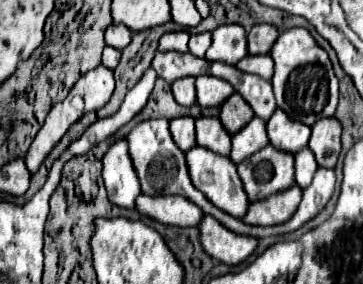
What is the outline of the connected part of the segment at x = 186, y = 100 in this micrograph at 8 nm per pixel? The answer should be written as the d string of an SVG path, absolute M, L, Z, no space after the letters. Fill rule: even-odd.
M180 78L172 82L172 92L176 102L182 106L194 106L196 104L196 78Z

